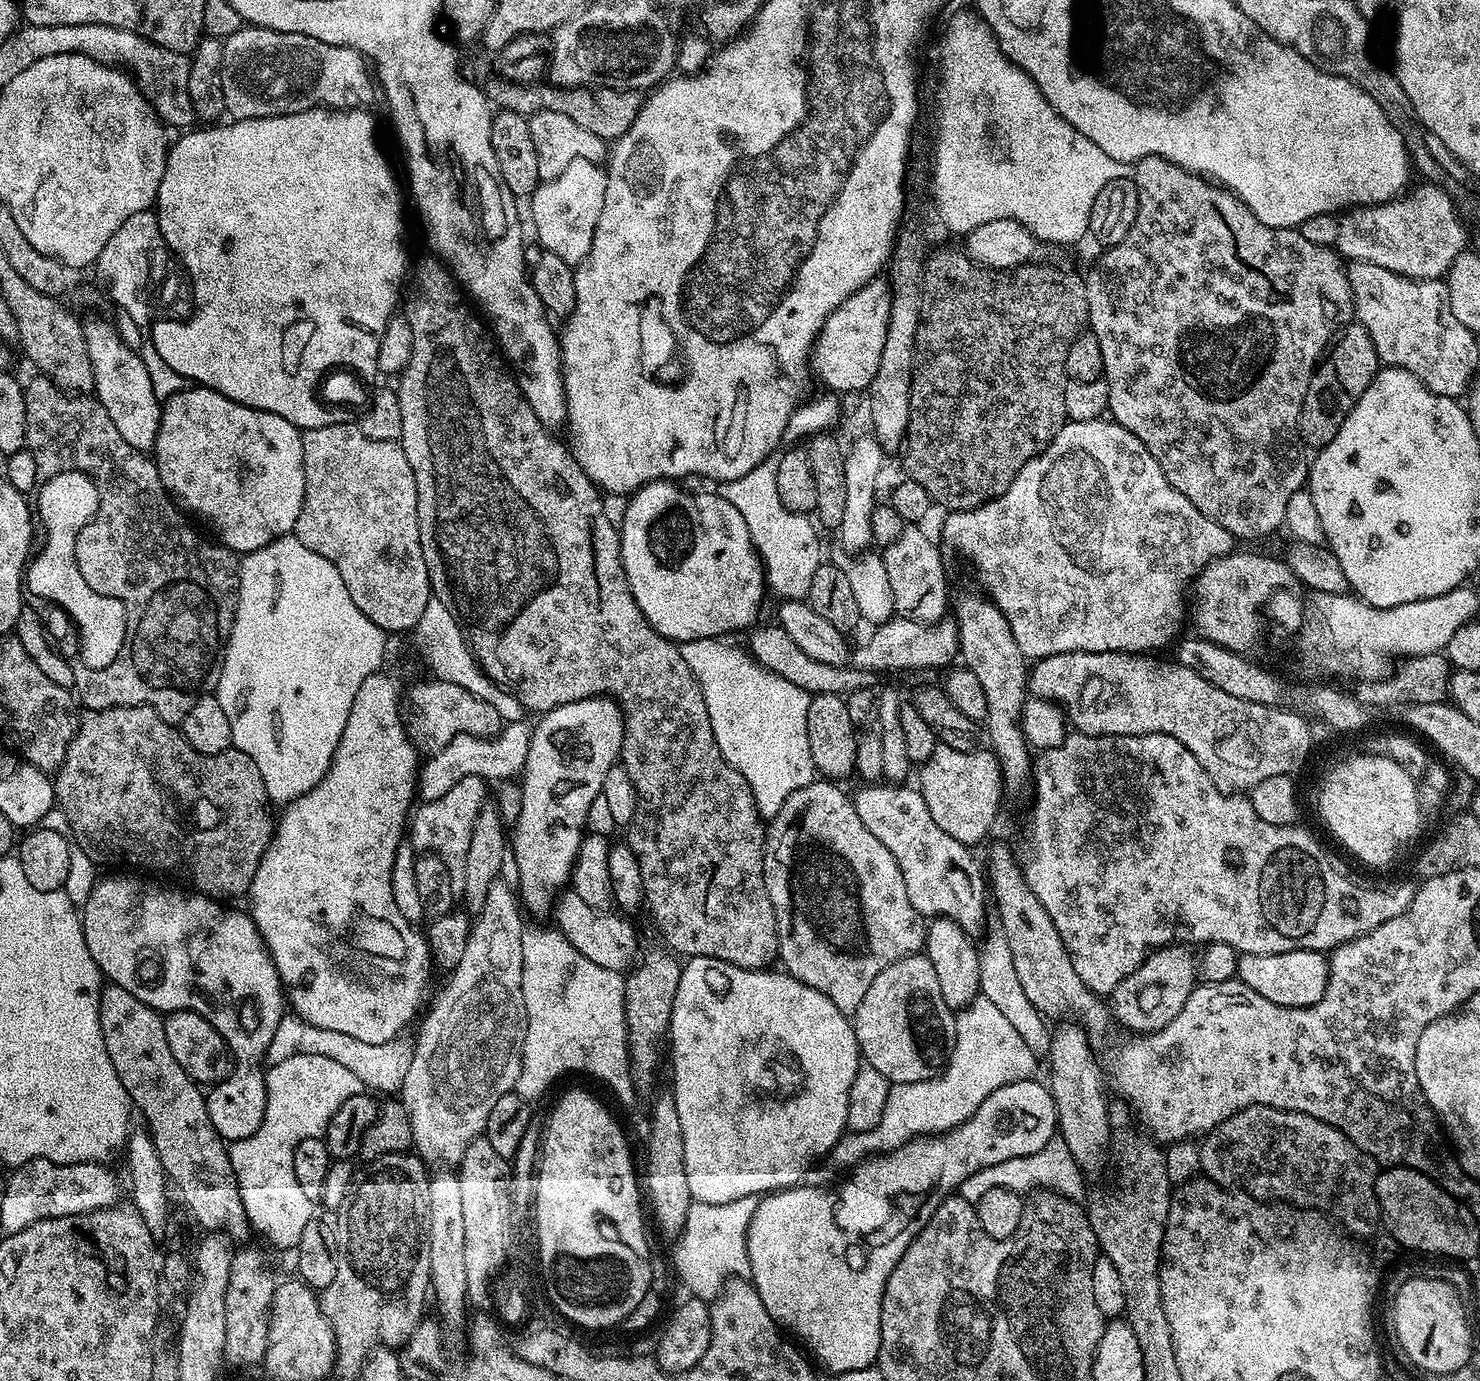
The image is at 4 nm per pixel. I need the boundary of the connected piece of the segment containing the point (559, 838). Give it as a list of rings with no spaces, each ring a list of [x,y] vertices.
[[[592,696],[588,700],[559,704],[537,720],[540,721],[535,721],[532,729],[532,741],[520,784],[522,814],[518,814],[510,832],[510,856],[516,859],[516,872],[520,875],[518,896],[523,907],[532,912],[544,912],[553,907],[558,893],[569,883],[580,843],[586,835],[586,810],[590,810],[590,802],[600,795],[606,770],[617,767],[624,741],[624,715],[615,700],[607,696]]]

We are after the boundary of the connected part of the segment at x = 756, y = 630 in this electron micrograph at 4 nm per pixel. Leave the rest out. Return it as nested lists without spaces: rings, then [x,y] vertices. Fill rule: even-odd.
[[[779,624],[755,625],[749,631],[747,649],[752,658],[757,663],[768,668],[787,681],[793,682],[800,689],[811,695],[822,693],[834,693],[836,695],[847,696],[854,690],[873,687],[875,685],[875,673],[869,669],[854,668],[850,664],[840,666],[830,666],[829,663],[818,662],[808,654],[798,649],[797,643],[790,638],[789,634]]]

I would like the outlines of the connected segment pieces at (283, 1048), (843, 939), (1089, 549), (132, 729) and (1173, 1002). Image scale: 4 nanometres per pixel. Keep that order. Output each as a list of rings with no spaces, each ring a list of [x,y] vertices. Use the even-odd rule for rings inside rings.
[[[284,1014],[278,1022],[278,1030],[274,1030],[274,1038],[270,1038],[270,1046],[265,1050],[264,1064],[271,1066],[286,1062],[286,1058],[294,1058],[298,1054],[318,1054],[346,1066],[346,1070],[351,1070],[365,1089],[376,1094],[396,1094],[406,1078],[406,1070],[410,1070],[412,1050],[413,1045],[409,1041],[407,1044],[403,1038],[371,1044],[350,1038],[350,1034],[342,1034],[338,1030],[322,1030],[322,1026],[314,1026],[295,1014]]]
[[[828,778],[813,779],[812,783],[802,786],[802,790],[794,790],[794,794],[790,794],[786,802],[782,802],[782,810],[778,810],[778,814],[771,817],[764,838],[764,885],[776,915],[776,937],[780,947],[778,960],[779,963],[784,963],[781,964],[783,971],[798,982],[826,994],[826,998],[830,998],[830,1002],[834,1002],[834,1006],[838,1006],[840,1012],[852,1014],[862,1002],[862,998],[866,998],[866,990],[870,990],[870,982],[878,978],[883,968],[903,956],[919,953],[923,949],[926,924],[920,913],[914,910],[914,906],[910,906],[910,897],[906,894],[906,884],[902,882],[902,872],[898,870],[898,862],[894,862],[894,854],[890,854],[890,850],[886,850],[886,846],[882,846],[882,842],[878,842],[874,834],[870,834],[870,830],[866,830],[862,818],[858,818],[853,797],[849,793],[847,796],[836,784],[839,783]]]
[[[1108,418],[1098,420],[1073,420],[1065,423],[1060,433],[1054,437],[1044,451],[1038,453],[1010,482],[1010,486],[1000,496],[986,500],[977,508],[964,512],[949,511],[944,520],[944,536],[961,552],[968,556],[976,567],[980,580],[985,584],[987,595],[1006,614],[1010,630],[1014,630],[1014,642],[1022,650],[1025,658],[1043,658],[1056,652],[1115,652],[1117,650],[1148,650],[1158,648],[1171,636],[1180,632],[1180,620],[1176,615],[1184,608],[1184,591],[1211,560],[1218,559],[1233,551],[1234,537],[1218,522],[1214,522],[1190,498],[1186,498],[1166,478],[1160,463],[1153,458],[1147,446],[1130,430]]]
[[[149,704],[85,711],[79,717],[78,727],[68,744],[64,761],[54,773],[54,787],[56,804],[64,811],[64,816],[68,819],[69,829],[67,828],[67,831],[70,833],[71,839],[75,841],[78,848],[78,843],[80,843],[81,850],[94,863],[125,864],[128,867],[125,869],[139,870],[144,874],[155,874],[160,878],[173,876],[176,879],[173,881],[183,882],[195,891],[211,896],[217,902],[228,902],[231,896],[243,897],[247,893],[249,885],[252,884],[252,878],[260,865],[260,859],[264,856],[269,841],[272,840],[274,831],[274,816],[268,813],[268,807],[270,807],[268,791],[264,785],[262,774],[258,774],[258,766],[254,766],[254,758],[250,758],[250,754],[242,754],[242,750],[233,747],[222,750],[218,754],[202,754],[198,750],[194,750],[194,746],[190,746],[183,731],[179,727],[167,724]]]
[[[1171,942],[1163,948],[1153,948],[1132,974],[1126,974],[1114,986],[1110,994],[1110,1016],[1115,1023],[1117,1020],[1122,1027],[1129,1028],[1129,1033],[1147,1034],[1174,1022],[1198,983],[1197,957],[1187,946],[1184,942]]]

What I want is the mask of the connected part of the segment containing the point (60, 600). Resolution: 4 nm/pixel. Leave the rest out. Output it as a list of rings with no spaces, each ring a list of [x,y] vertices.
[[[60,472],[39,485],[36,498],[34,508],[39,523],[40,520],[44,523],[44,545],[40,553],[38,548],[34,559],[27,565],[27,591],[29,588],[34,595],[44,600],[53,600],[58,607],[65,608],[72,615],[73,622],[80,627],[79,663],[90,670],[102,670],[102,666],[110,666],[110,662],[118,658],[118,650],[122,650],[128,627],[122,602],[118,598],[98,594],[98,590],[94,590],[86,578],[82,578],[74,554],[82,526],[86,526],[98,510],[98,490],[84,472]]]

